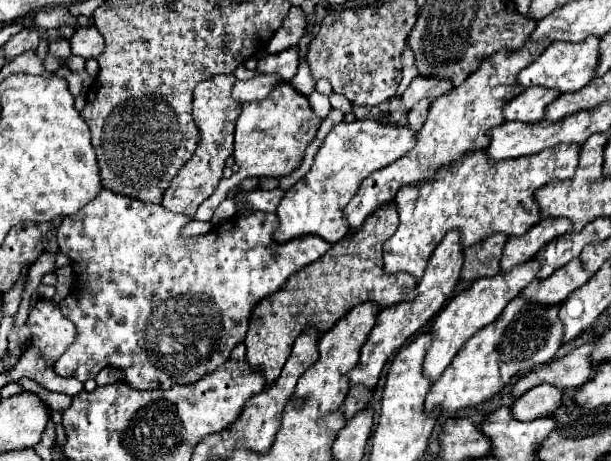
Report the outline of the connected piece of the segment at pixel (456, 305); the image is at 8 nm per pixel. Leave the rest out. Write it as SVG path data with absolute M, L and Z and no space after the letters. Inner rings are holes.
M529 259L527 263L519 265L519 267L513 267L511 271L503 271L503 273L497 273L493 277L487 277L487 279L477 279L469 289L461 291L459 295L455 295L441 311L439 315L435 317L433 321L433 327L431 327L431 335L433 335L433 343L427 351L427 357L425 357L425 365L423 365L423 371L425 375L435 381L441 377L441 373L449 367L451 359L455 357L455 353L461 349L461 345L473 337L473 333L477 333L479 329L483 329L485 325L493 323L501 311L507 307L507 303L511 299L515 299L537 275L539 271L539 261L537 259Z

